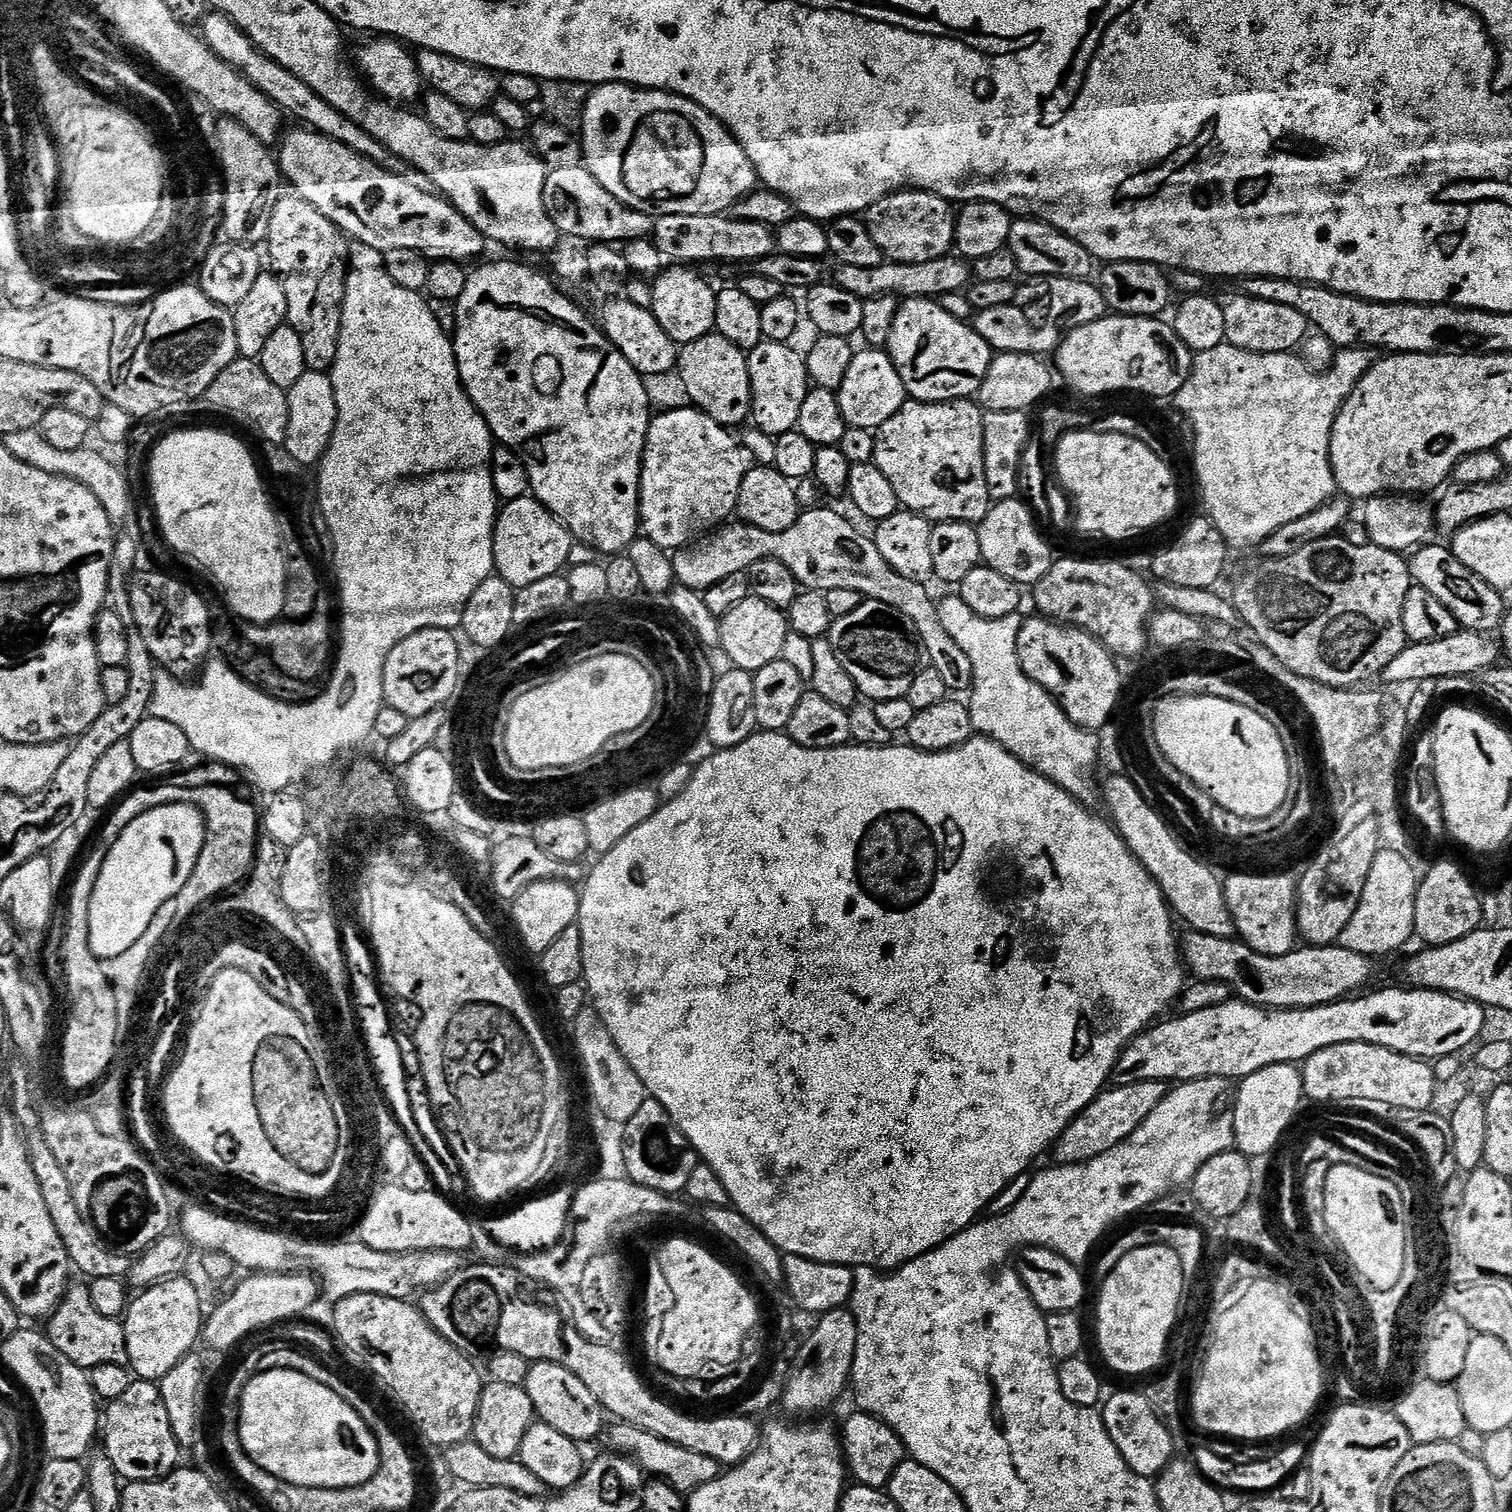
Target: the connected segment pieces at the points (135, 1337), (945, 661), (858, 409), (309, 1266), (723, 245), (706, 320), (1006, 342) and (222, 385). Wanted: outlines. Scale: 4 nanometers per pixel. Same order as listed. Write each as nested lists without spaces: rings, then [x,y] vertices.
[[[185,1278],[161,1280],[145,1288],[131,1301],[122,1323],[126,1334],[126,1350],[131,1371],[141,1380],[159,1382],[192,1348],[202,1336],[206,1319],[206,1306],[198,1298],[197,1291]]]
[[[828,508],[803,511],[797,522],[784,531],[766,531],[734,520],[677,549],[672,556],[677,583],[695,592],[703,592],[731,574],[748,571],[755,562],[774,558],[809,591],[858,590],[865,599],[885,602],[905,614],[918,630],[926,646],[929,665],[941,675],[952,694],[967,693],[973,682],[973,667],[966,652],[946,633],[938,617],[939,605],[932,600],[925,584],[904,578],[879,553],[875,539],[864,536],[850,521]]]
[[[884,350],[857,351],[850,362],[850,370],[846,370],[846,378],[842,382],[838,393],[842,414],[849,428],[866,428],[875,430],[880,428],[909,399],[904,389],[902,378],[894,366],[892,359]]]
[[[208,1206],[200,1208],[188,1208],[184,1217],[179,1217],[178,1228],[185,1240],[193,1249],[204,1252],[221,1252],[230,1254],[230,1258],[236,1264],[237,1269],[249,1268],[249,1273],[295,1273],[297,1270],[307,1270],[315,1274],[322,1281],[323,1295],[328,1295],[332,1302],[342,1298],[350,1298],[350,1294],[382,1294],[386,1298],[398,1298],[399,1300],[411,1301],[419,1297],[421,1293],[416,1288],[420,1280],[424,1280],[424,1264],[428,1264],[428,1256],[418,1256],[415,1252],[383,1252],[374,1250],[355,1239],[348,1240],[345,1244],[328,1244],[332,1242],[316,1242],[320,1244],[307,1244],[304,1238],[297,1238],[283,1231],[267,1232],[264,1228],[255,1228],[240,1218],[233,1218],[227,1214],[221,1214]]]
[[[674,214],[653,219],[653,243],[664,257],[678,264],[698,262],[749,262],[754,264],[773,255],[775,235],[765,224],[746,222],[730,216]]]
[[[668,266],[652,284],[654,302],[651,310],[654,318],[658,318],[658,326],[662,326],[678,346],[713,335],[716,327],[717,289],[711,288],[695,270],[692,266]]]
[[[1032,278],[1017,287],[1016,297],[1006,306],[976,312],[974,327],[993,353],[1026,352],[1043,357],[1044,352],[1055,353],[1065,336],[1082,326],[1090,326],[1090,322],[1098,322],[1109,312],[1106,298],[1091,279]]]
[[[238,358],[233,364],[226,366],[226,370],[222,370],[222,374],[218,374],[218,378],[214,378],[209,386],[206,400],[218,411],[249,424],[256,432],[261,432],[270,443],[283,445],[286,426],[290,422],[288,394],[285,389],[274,386],[270,378],[266,378],[266,370],[262,370],[257,361]]]

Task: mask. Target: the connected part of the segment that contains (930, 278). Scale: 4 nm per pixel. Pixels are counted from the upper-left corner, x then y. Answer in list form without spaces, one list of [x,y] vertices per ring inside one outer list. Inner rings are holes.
[[[956,254],[934,258],[931,262],[914,262],[913,264],[893,264],[885,262],[878,266],[839,265],[837,272],[830,276],[831,283],[838,285],[846,294],[866,301],[870,298],[895,296],[904,300],[934,300],[941,296],[964,292],[973,283],[974,272],[969,261]]]

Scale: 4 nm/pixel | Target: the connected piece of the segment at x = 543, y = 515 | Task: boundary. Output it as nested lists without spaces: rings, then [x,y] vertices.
[[[529,494],[509,500],[499,509],[494,530],[495,575],[514,589],[561,574],[569,567],[570,546],[574,543],[568,528],[553,512],[546,510],[535,496]]]

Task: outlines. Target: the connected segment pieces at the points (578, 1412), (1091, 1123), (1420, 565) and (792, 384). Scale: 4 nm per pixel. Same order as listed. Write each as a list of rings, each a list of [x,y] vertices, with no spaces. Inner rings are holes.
[[[536,1362],[528,1369],[528,1377],[522,1385],[530,1394],[530,1402],[534,1402],[539,1423],[554,1426],[558,1434],[566,1434],[566,1438],[575,1440],[577,1444],[587,1445],[587,1440],[592,1440],[600,1431],[603,1433],[606,1413],[604,1407],[590,1394],[590,1390],[564,1364],[554,1362]]]
[[[1162,1080],[1105,1087],[1095,1102],[1086,1106],[1082,1114],[1075,1116],[1068,1129],[1056,1139],[1055,1163],[1060,1166],[1085,1164],[1098,1158],[1098,1154],[1106,1154],[1106,1150],[1114,1150],[1114,1146],[1130,1138],[1130,1134],[1134,1134],[1134,1130],[1138,1130],[1138,1126],[1142,1126],[1142,1122],[1146,1122],[1150,1114],[1154,1114],[1154,1106],[1158,1106],[1158,1102],[1162,1102],[1162,1098],[1167,1096],[1169,1091],[1169,1085]]]
[[[1432,544],[1429,548],[1421,547],[1415,553],[1416,557],[1411,557],[1410,567],[1412,569],[1413,581],[1419,587],[1430,590],[1450,614],[1454,614],[1457,625],[1461,629],[1469,632],[1481,634],[1492,634],[1492,631],[1499,629],[1503,625],[1506,609],[1504,609],[1505,597],[1490,582],[1482,582],[1474,570],[1462,566],[1458,558],[1452,553],[1451,547],[1440,544]]]
[[[764,340],[747,353],[752,387],[750,420],[755,427],[761,428],[773,438],[796,428],[802,402],[806,402],[806,394],[810,391],[808,361],[801,353],[799,356],[792,347],[791,343],[779,344],[773,340]]]

